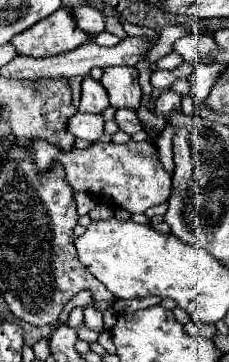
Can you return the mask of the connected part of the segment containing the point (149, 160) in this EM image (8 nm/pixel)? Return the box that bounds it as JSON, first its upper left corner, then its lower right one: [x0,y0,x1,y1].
[32,141,172,213]

